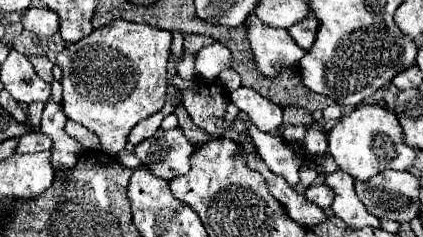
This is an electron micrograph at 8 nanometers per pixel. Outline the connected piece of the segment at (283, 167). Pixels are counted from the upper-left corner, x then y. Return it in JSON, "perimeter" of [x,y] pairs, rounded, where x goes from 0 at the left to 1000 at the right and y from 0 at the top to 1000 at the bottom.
{"perimeter":[[[608,536],[603,553],[589,553],[589,570],[598,578],[598,603],[608,612],[612,654],[631,705],[664,738],[688,789],[697,789],[707,772],[707,705],[716,696],[716,654],[688,612],[636,612],[636,570]]]}

